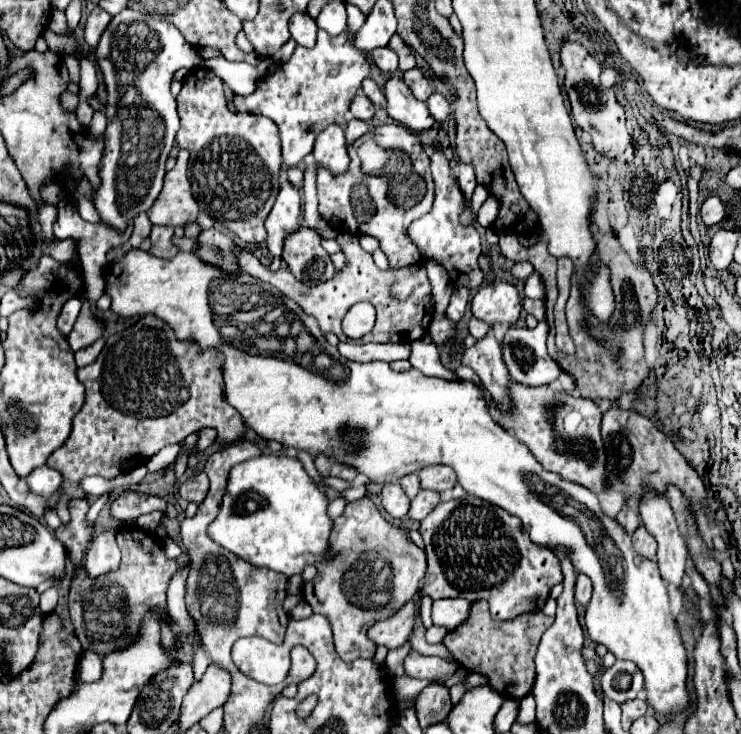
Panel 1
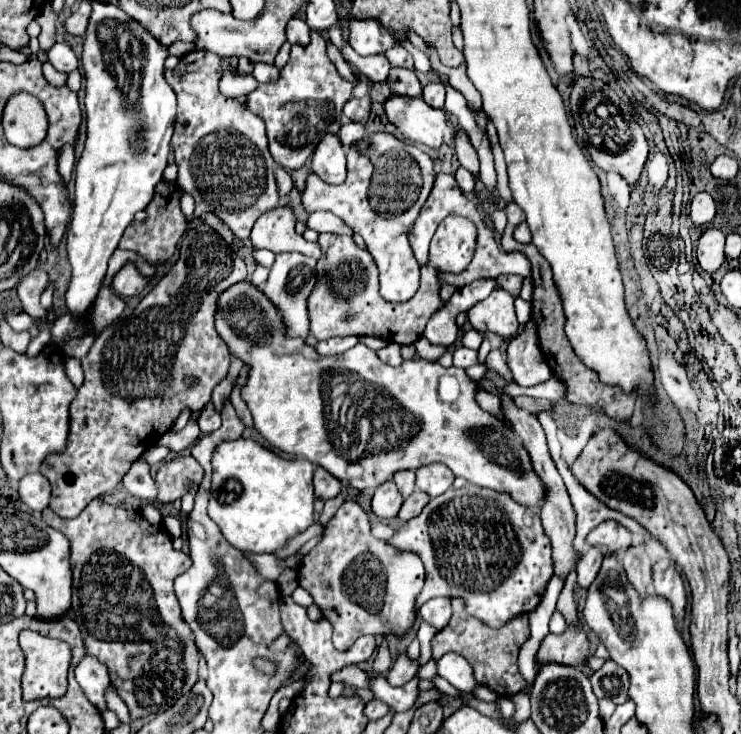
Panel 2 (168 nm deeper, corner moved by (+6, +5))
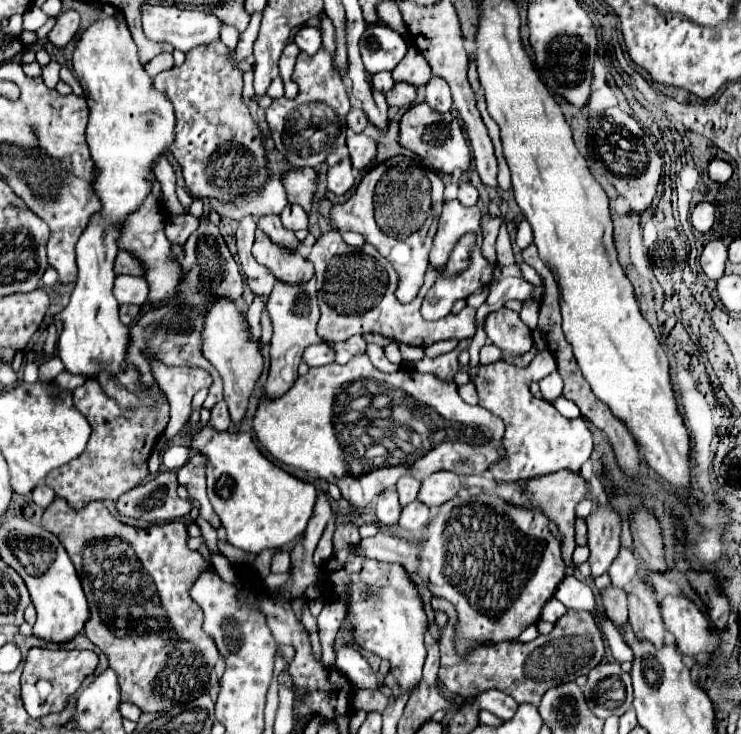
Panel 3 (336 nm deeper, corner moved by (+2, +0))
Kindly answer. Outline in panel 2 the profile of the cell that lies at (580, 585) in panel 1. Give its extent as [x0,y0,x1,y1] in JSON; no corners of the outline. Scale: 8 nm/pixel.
[578,548,604,586]

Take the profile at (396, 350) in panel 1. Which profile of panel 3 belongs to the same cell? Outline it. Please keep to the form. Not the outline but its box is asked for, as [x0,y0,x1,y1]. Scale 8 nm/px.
[304,343,334,367]

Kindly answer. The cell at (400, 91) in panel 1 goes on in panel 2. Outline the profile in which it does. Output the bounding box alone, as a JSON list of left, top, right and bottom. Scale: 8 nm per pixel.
[386,96,446,150]

